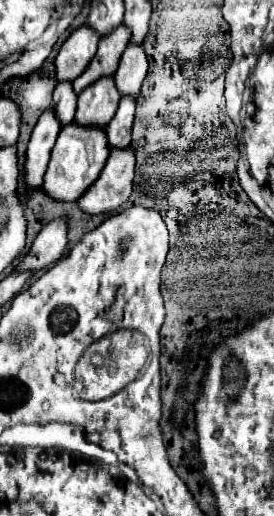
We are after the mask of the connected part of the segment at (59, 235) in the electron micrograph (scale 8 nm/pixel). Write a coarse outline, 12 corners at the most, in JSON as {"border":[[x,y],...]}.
{"border":[[68,220],[48,222],[16,270],[42,270],[68,248]]}

